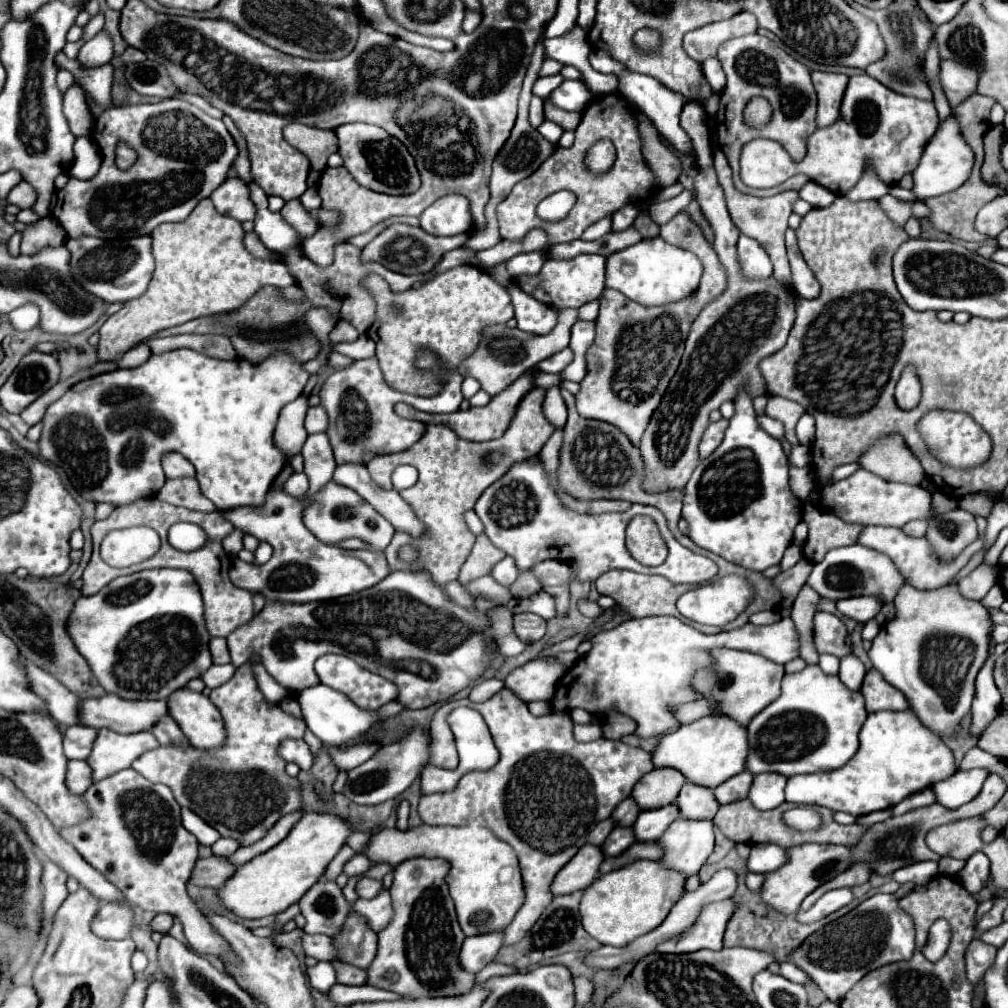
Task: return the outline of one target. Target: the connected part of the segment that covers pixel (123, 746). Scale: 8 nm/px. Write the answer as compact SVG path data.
M100 729L94 741L94 749L88 757L88 763L94 771L94 781L114 775L132 765L144 751L156 749L160 743L150 731L122 735L110 729Z

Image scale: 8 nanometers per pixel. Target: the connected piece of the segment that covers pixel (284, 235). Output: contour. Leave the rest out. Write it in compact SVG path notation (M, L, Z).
M250 183L252 201L256 203L256 219L254 219L254 231L258 233L260 241L270 251L290 251L296 245L300 245L298 233L282 219L280 213L270 213L266 193L256 185Z

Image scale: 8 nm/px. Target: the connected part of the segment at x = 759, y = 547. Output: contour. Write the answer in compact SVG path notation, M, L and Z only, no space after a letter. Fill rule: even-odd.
M744 389L738 391L734 405L736 415L734 419L730 419L730 427L724 435L722 445L710 457L700 461L700 465L694 469L690 481L684 487L686 495L682 517L688 521L690 525L688 537L696 545L740 567L764 571L772 565L778 565L782 561L786 547L792 543L794 527L802 521L802 501L794 497L794 493L790 491L788 459L780 441L762 431L762 427L758 427L756 413L752 409L752 399Z

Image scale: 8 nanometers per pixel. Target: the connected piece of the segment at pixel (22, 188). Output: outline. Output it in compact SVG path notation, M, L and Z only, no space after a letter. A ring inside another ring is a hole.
M22 181L20 185L16 185L16 187L8 193L8 197L6 197L8 203L18 205L20 209L32 207L32 205L36 203L36 199L38 199L38 193L36 193L34 187L30 187L30 183L26 183L26 181Z

